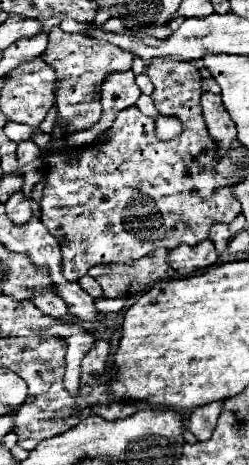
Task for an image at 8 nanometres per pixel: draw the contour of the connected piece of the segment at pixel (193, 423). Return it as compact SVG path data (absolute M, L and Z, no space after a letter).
M222 402L218 404L208 404L204 408L196 408L192 416L188 418L186 428L198 438L198 440L208 440L216 428L218 416L222 414Z

